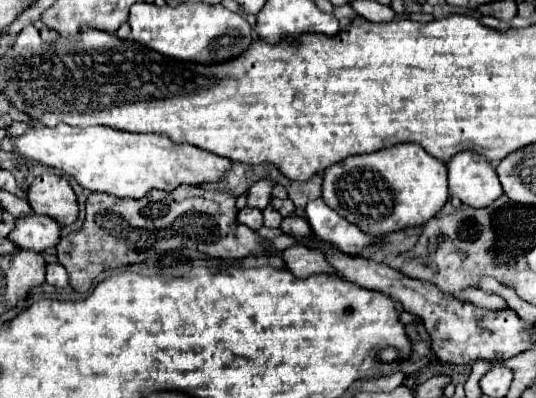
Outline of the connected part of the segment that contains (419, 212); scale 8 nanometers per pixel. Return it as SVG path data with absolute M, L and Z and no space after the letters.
M413 142L397 144L393 148L381 148L363 156L349 156L339 164L333 164L323 174L323 200L337 210L343 218L357 224L369 234L389 234L407 226L421 226L429 222L449 200L447 190L447 166L445 162L427 154Z

